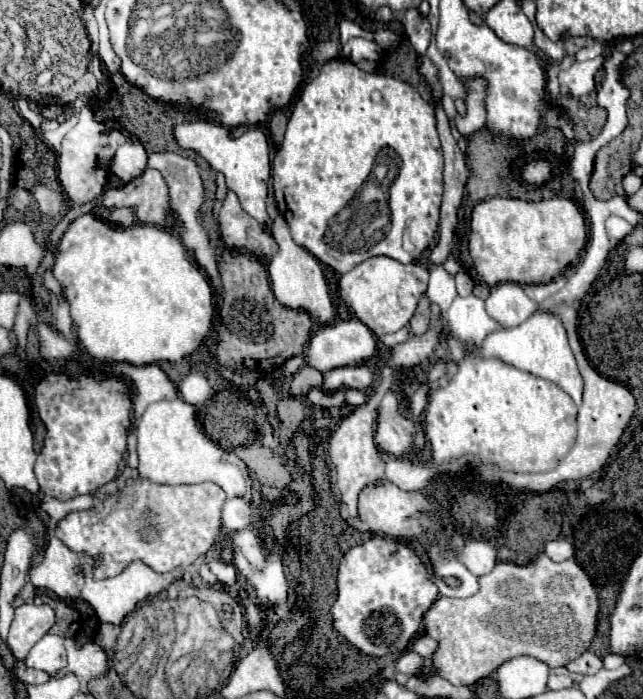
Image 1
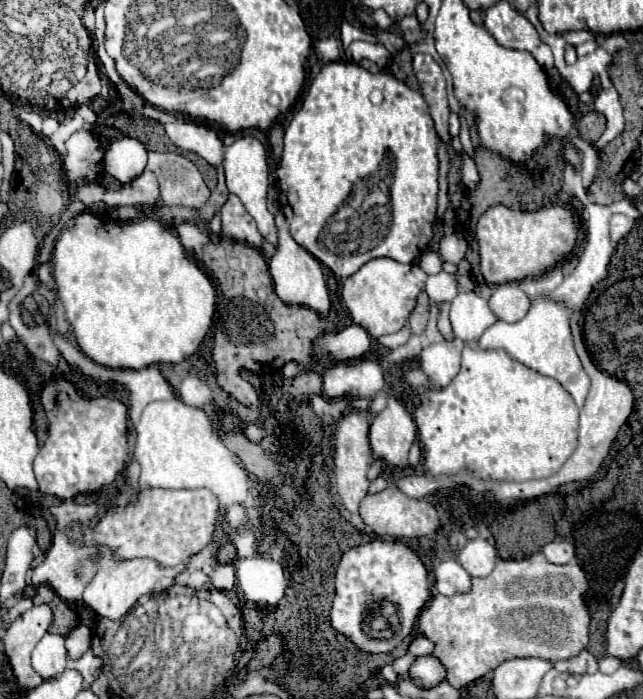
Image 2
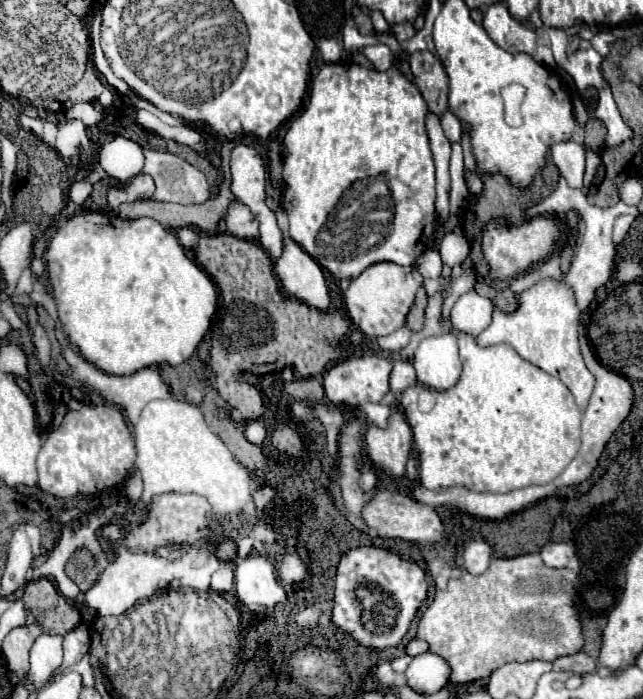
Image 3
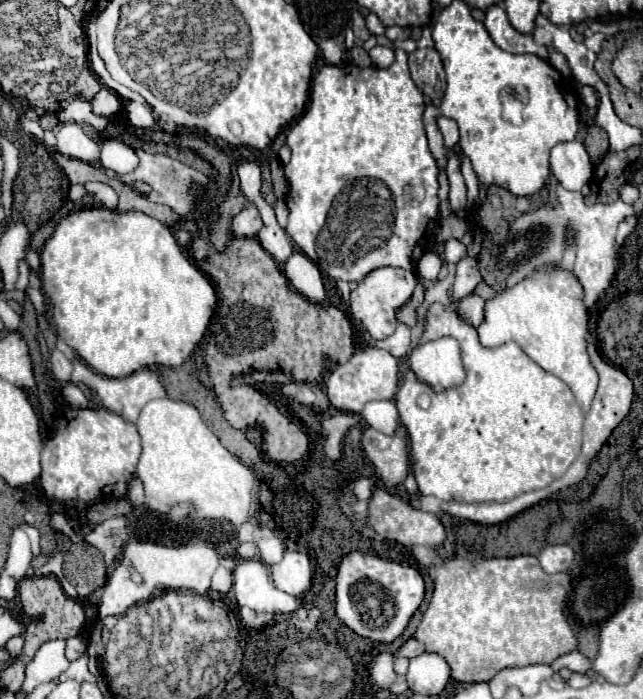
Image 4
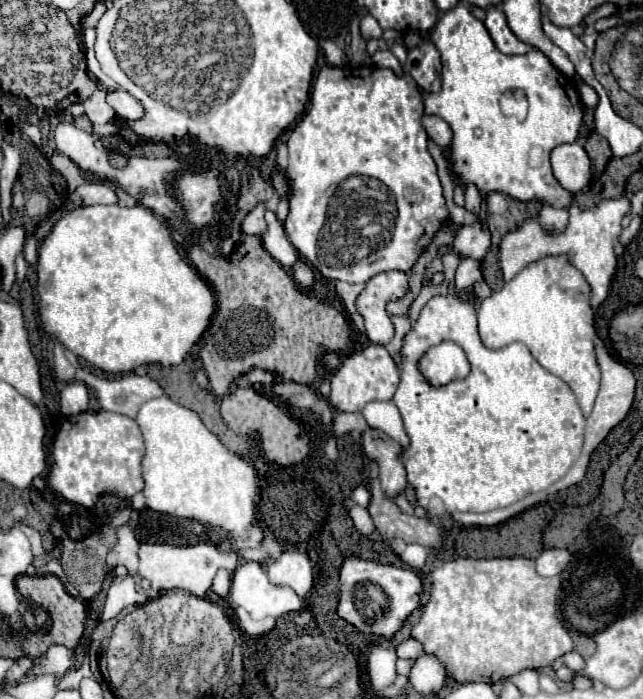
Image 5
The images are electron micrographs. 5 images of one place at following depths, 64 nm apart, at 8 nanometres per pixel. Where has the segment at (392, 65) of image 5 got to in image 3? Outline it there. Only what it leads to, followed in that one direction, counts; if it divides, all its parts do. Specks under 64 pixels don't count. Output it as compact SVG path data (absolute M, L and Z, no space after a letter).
M374 44L362 50L362 54L374 64L376 70L388 70L388 64L392 62L392 52L384 44Z

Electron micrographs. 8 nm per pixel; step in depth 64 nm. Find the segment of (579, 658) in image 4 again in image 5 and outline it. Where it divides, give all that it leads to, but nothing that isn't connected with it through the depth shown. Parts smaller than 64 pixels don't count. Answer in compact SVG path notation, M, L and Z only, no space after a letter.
M572 650L572 652L560 656L560 658L556 658L556 660L552 662L552 668L554 668L554 670L558 670L560 666L566 666L566 668L570 668L570 670L574 670L574 672L580 672L580 668L584 668L584 658L582 658L578 652Z

